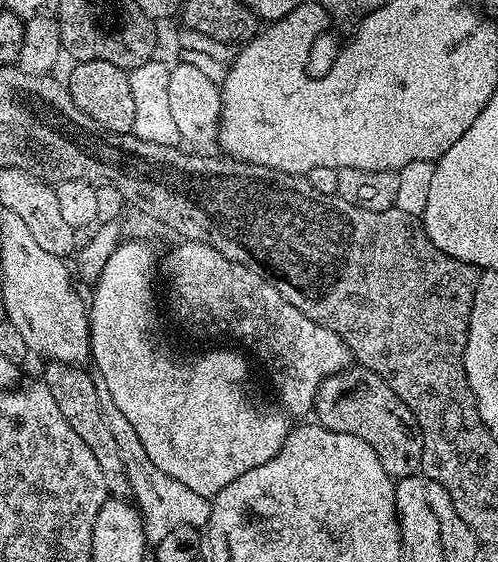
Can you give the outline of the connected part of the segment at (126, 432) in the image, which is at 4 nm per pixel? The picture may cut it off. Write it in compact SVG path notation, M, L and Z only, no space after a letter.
M121 413L112 414L111 424L115 431L115 443L119 443L119 447L125 452L123 461L129 461L129 466L127 466L129 488L132 500L145 522L146 542L156 543L177 527L187 525L200 530L208 526L213 510L212 500L199 495L198 492L191 491L190 487L185 487L183 483L179 483L178 479L171 478L155 467L151 459L147 459L147 451L143 451L143 443L139 443L135 431L126 426Z

